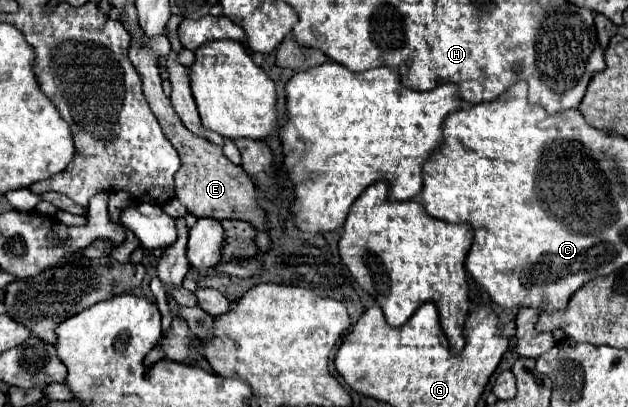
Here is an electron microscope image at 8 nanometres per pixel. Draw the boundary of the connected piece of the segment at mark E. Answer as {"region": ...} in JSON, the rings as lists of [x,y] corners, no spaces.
{"region":[[[143,36],[143,44],[139,44],[137,40],[131,42],[129,58],[131,58],[133,66],[137,68],[137,72],[141,74],[143,92],[145,92],[151,112],[157,116],[157,120],[163,128],[163,134],[167,136],[167,140],[173,144],[173,148],[181,156],[181,168],[175,176],[175,190],[177,190],[175,200],[179,200],[187,208],[187,212],[197,218],[209,216],[209,218],[217,218],[217,220],[225,220],[225,218],[245,220],[245,222],[253,224],[257,230],[267,232],[265,212],[255,202],[255,186],[253,186],[251,178],[245,174],[245,170],[241,166],[233,164],[231,160],[227,160],[221,146],[211,144],[211,142],[195,136],[193,132],[189,132],[183,126],[183,122],[179,120],[179,116],[175,114],[171,100],[165,96],[165,92],[161,88],[161,74],[159,74],[159,60],[167,52],[171,52],[171,44],[165,36],[155,38],[153,42],[149,42],[149,38]]]}

